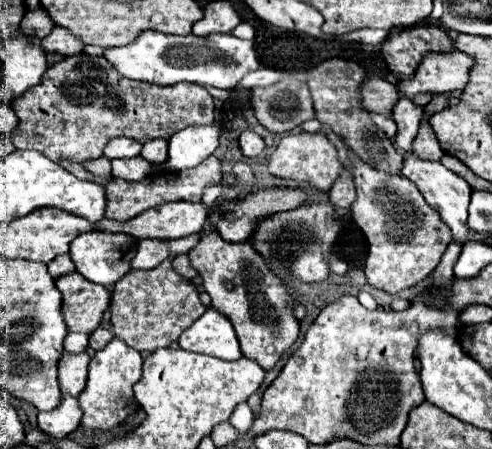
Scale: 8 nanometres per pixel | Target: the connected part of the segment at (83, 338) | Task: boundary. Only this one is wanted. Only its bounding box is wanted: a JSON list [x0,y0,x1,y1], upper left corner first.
[63,332,89,354]

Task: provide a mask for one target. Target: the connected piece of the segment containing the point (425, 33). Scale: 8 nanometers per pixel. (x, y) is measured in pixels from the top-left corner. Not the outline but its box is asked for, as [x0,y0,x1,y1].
[381,24,453,80]

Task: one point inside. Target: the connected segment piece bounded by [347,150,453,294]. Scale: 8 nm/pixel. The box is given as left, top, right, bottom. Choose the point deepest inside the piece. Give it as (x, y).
(406, 237)

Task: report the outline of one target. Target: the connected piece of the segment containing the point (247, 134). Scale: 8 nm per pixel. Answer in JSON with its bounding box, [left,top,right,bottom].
[239,130,265,158]

